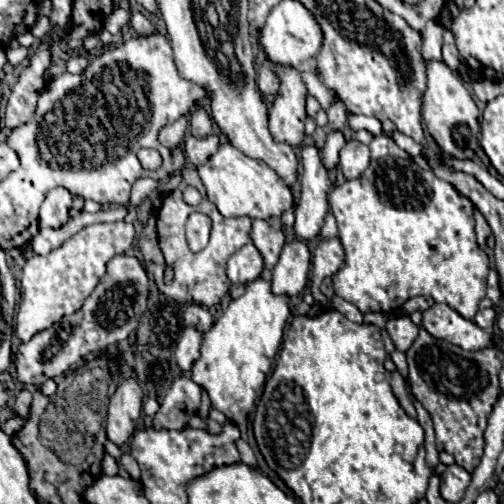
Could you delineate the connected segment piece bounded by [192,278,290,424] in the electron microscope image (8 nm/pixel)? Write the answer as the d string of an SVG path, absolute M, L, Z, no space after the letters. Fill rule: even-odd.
M256 278L204 334L202 356L192 368L192 380L206 388L212 406L234 424L246 424L248 412L264 388L266 374L272 370L288 316L290 296L274 294L270 280Z

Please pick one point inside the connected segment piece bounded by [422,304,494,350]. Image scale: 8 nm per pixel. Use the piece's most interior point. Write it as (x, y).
(441, 321)

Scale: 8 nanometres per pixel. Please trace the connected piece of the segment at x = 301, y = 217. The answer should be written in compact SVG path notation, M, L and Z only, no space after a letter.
M314 144L302 146L302 178L300 202L296 208L294 230L302 240L314 240L320 234L324 216L328 214L328 190L332 188L330 172L322 162L320 150Z

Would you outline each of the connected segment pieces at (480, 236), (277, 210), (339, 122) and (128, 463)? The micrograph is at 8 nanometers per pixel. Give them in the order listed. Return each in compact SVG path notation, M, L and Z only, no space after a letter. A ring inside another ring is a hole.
M474 207L474 219L475 219L475 232L476 240L479 246L484 246L486 244L487 238L492 234L492 231L476 207Z
M230 142L220 144L206 164L198 166L198 174L206 188L208 200L212 200L218 212L226 218L250 216L250 218L266 220L270 216L280 216L294 202L292 190L286 188L286 184L276 176L272 168L268 168L268 164L264 164L262 160L252 160L244 156Z
M334 94L332 106L328 108L328 126L332 130L344 130L344 126L346 126L346 106L340 100L340 96L336 96L336 94Z
M124 452L122 456L120 456L120 466L134 478L134 480L138 480L140 478L140 468L138 468L138 464L136 464L136 460L128 454L128 452Z

